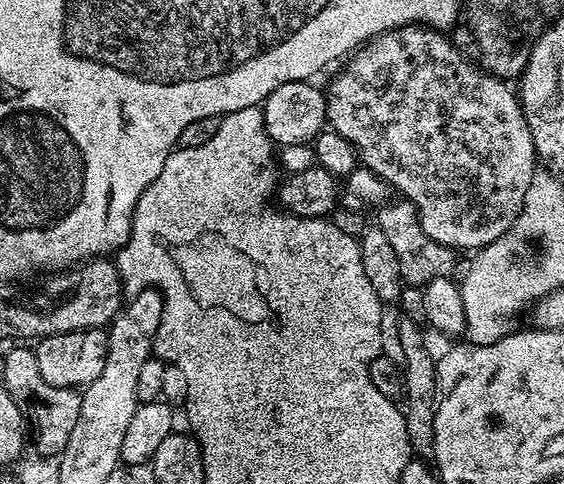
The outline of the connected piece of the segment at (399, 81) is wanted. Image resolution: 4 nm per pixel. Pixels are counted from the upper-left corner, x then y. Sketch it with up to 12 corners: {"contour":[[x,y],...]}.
{"contour":[[398,27],[325,87],[330,130],[446,247],[515,224],[518,94]]}

